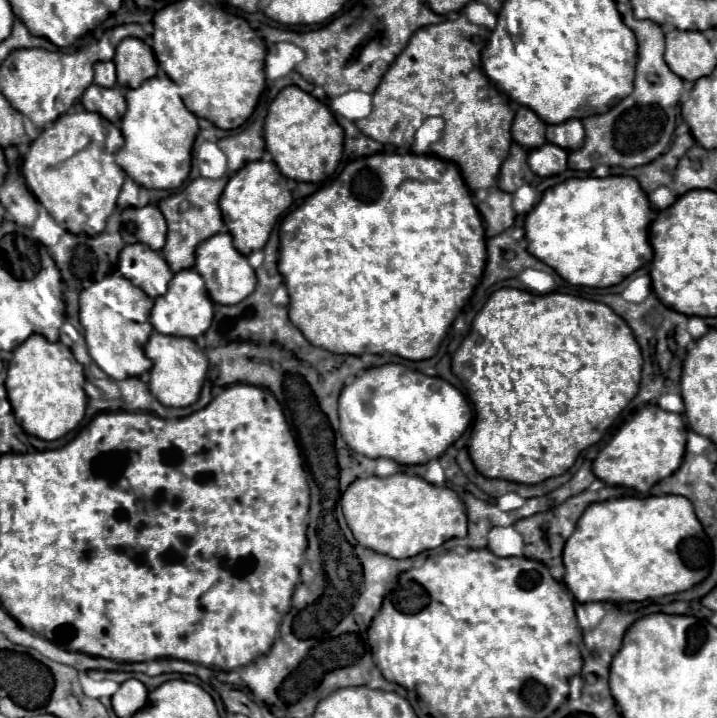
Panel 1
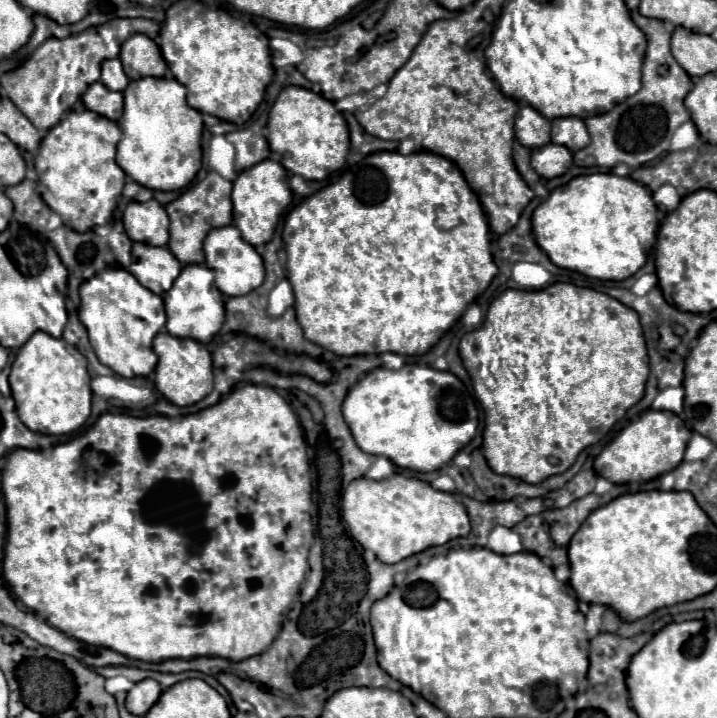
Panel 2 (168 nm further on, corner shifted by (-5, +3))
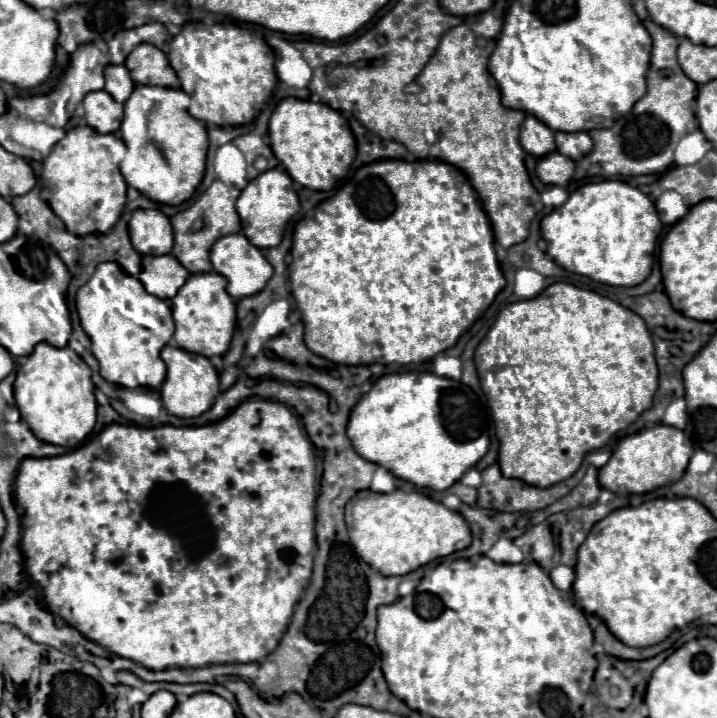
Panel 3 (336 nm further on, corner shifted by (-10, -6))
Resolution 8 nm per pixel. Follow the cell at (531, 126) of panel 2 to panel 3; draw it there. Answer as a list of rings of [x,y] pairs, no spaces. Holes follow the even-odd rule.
[[[527,115],[527,119],[523,121],[521,125],[521,133],[519,133],[519,141],[521,141],[521,147],[535,155],[535,157],[543,157],[551,151],[555,151],[555,141],[553,141],[553,131],[541,123],[539,119]]]

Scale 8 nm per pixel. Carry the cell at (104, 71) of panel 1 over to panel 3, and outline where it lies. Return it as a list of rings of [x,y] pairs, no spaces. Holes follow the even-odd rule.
[[[109,65],[105,71],[105,91],[119,103],[125,103],[133,93],[133,79],[125,65]]]

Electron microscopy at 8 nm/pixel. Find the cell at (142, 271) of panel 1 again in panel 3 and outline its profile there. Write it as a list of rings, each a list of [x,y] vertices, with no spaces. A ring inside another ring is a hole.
[[[143,255],[141,265],[139,281],[147,293],[159,299],[173,299],[189,277],[189,271],[173,255]]]

